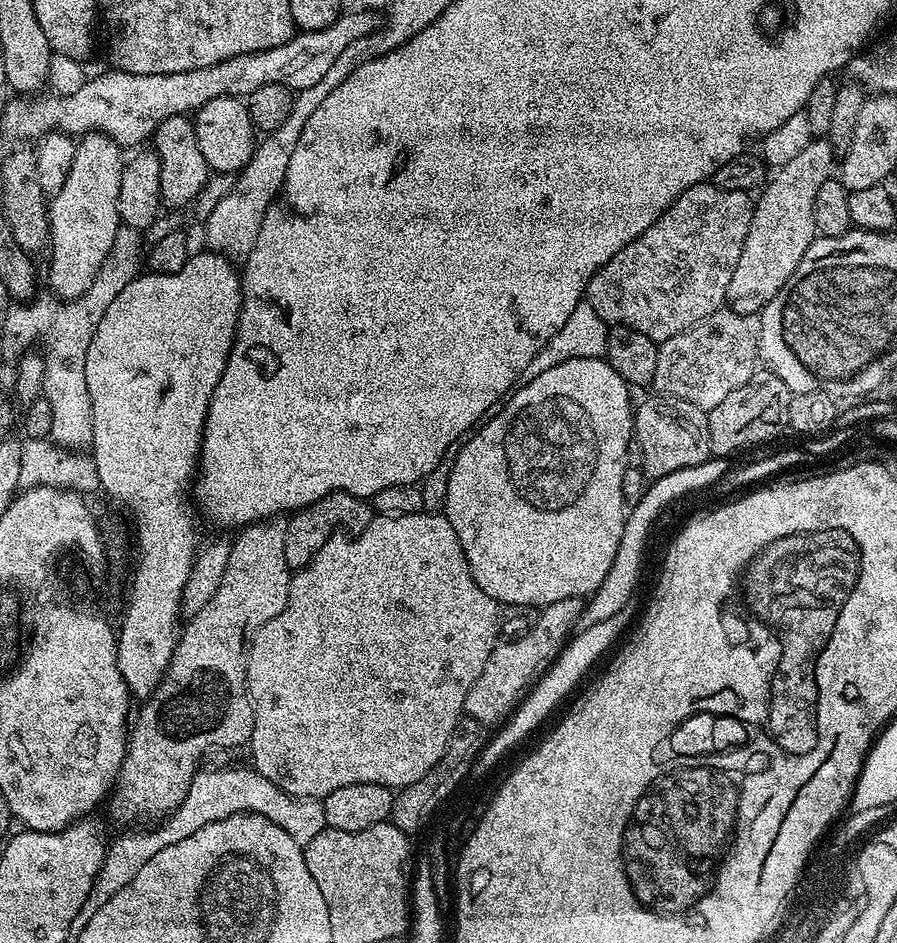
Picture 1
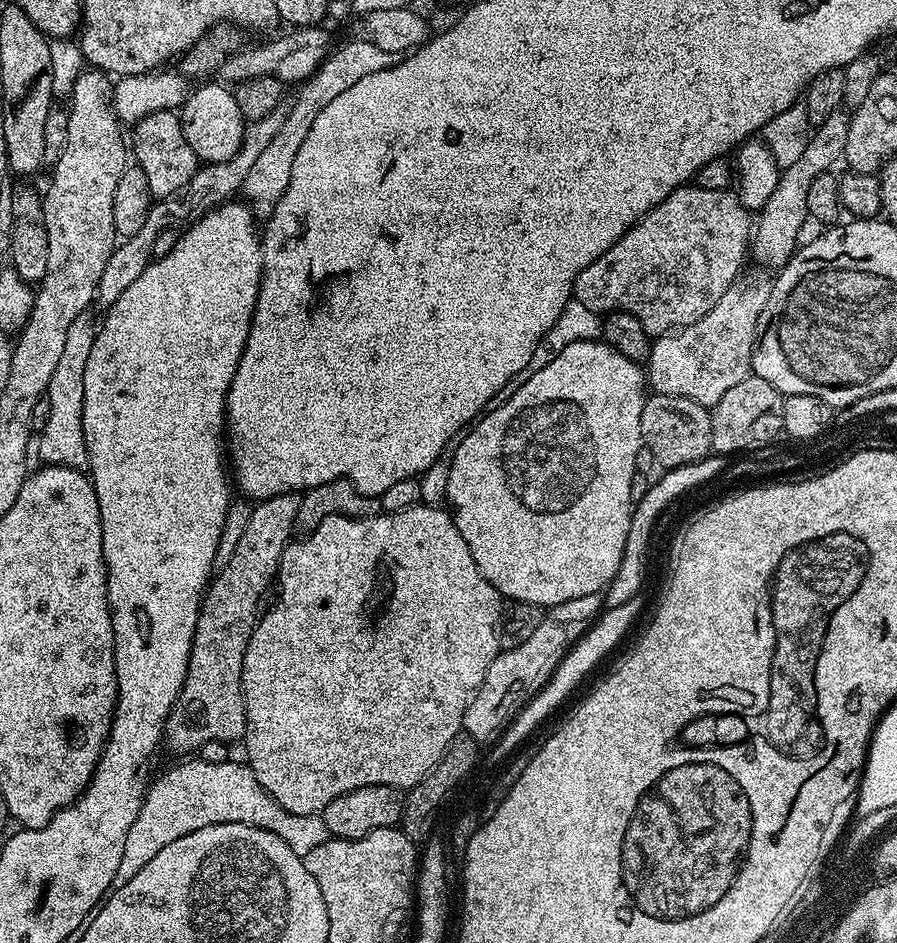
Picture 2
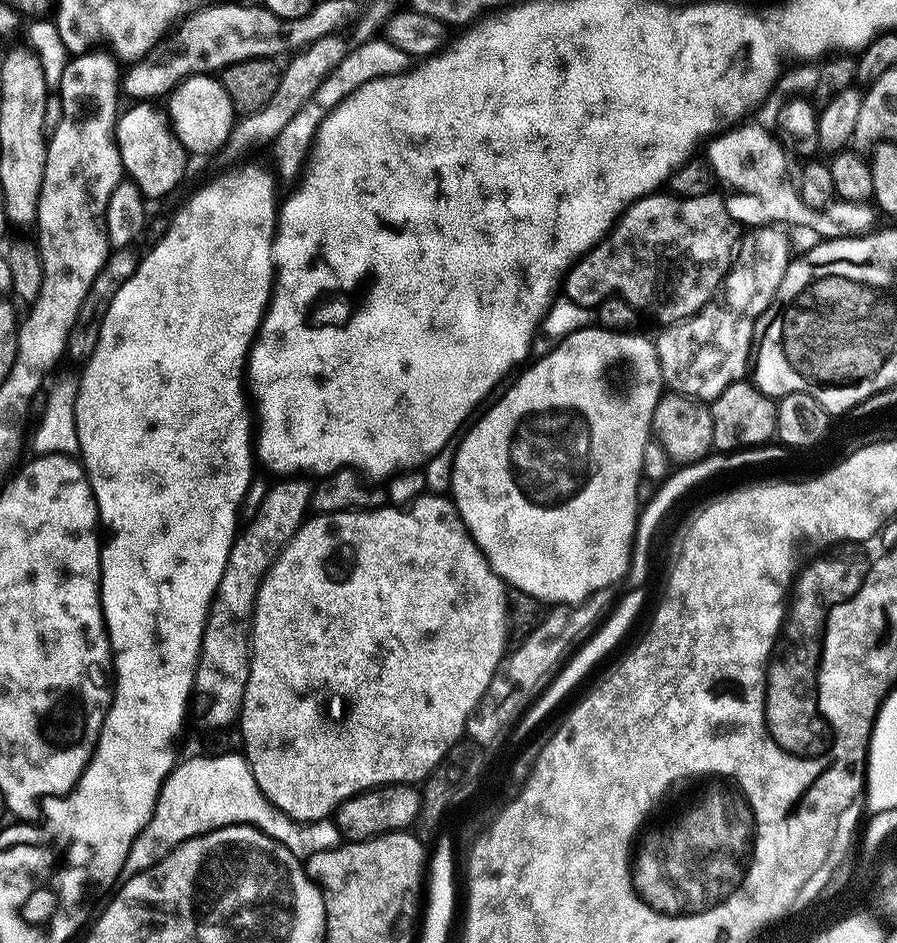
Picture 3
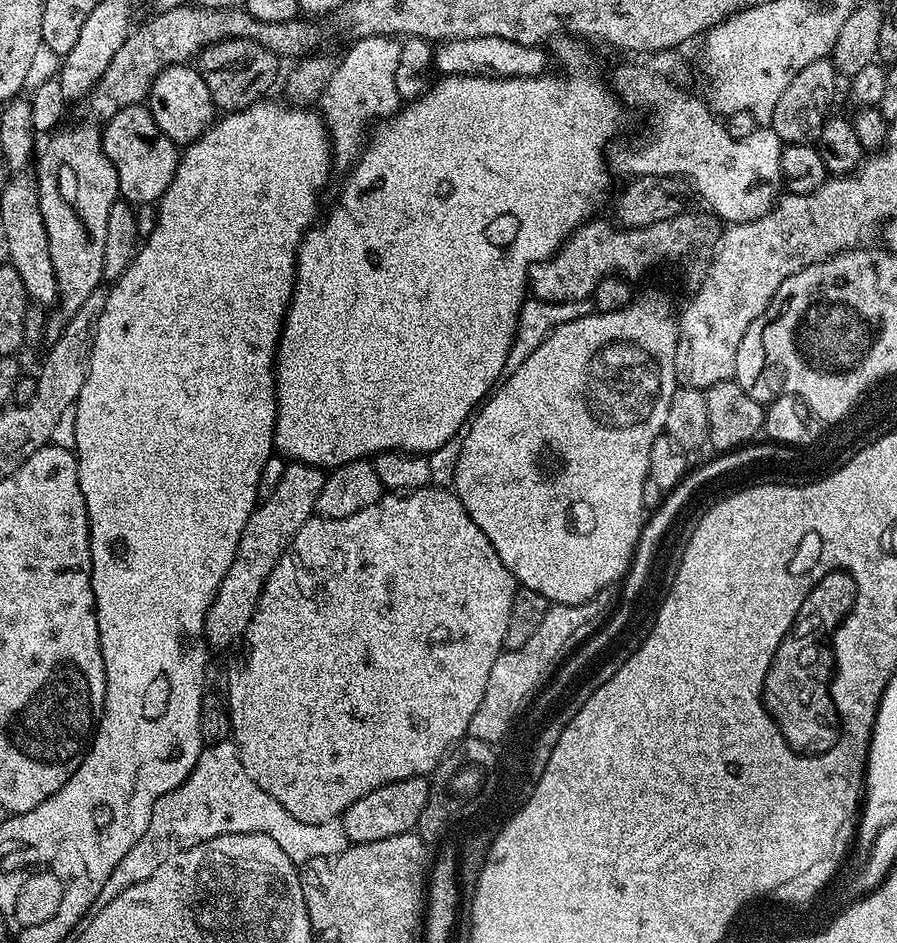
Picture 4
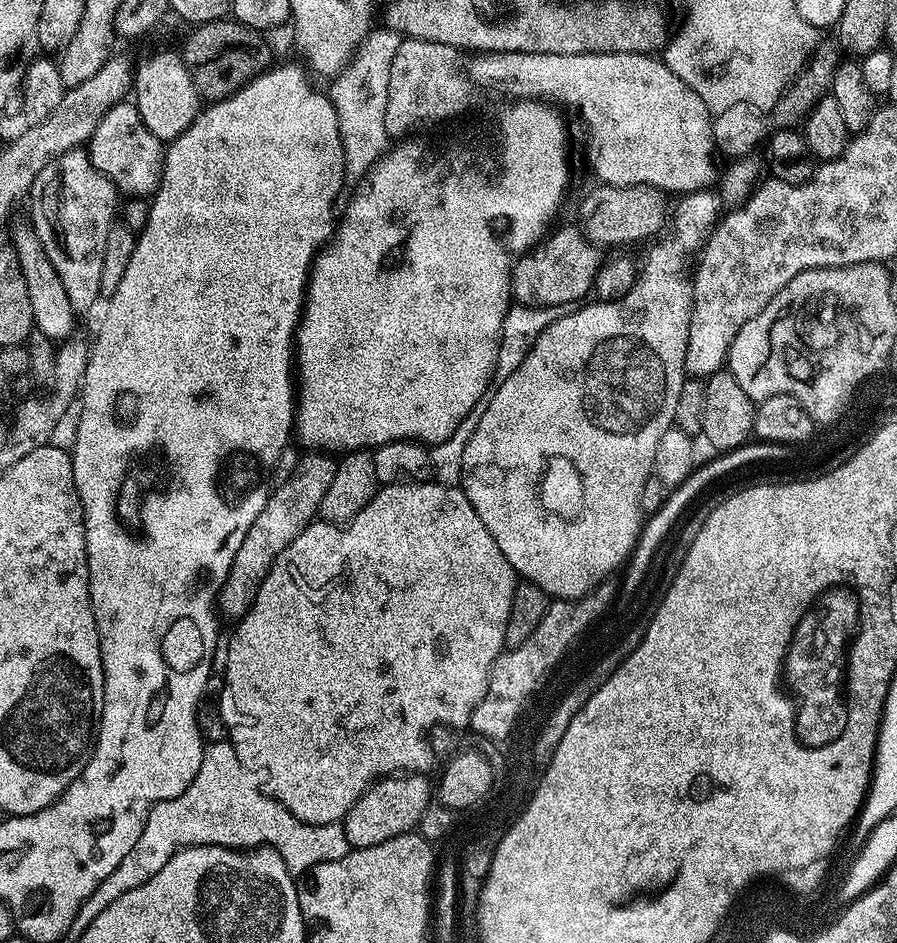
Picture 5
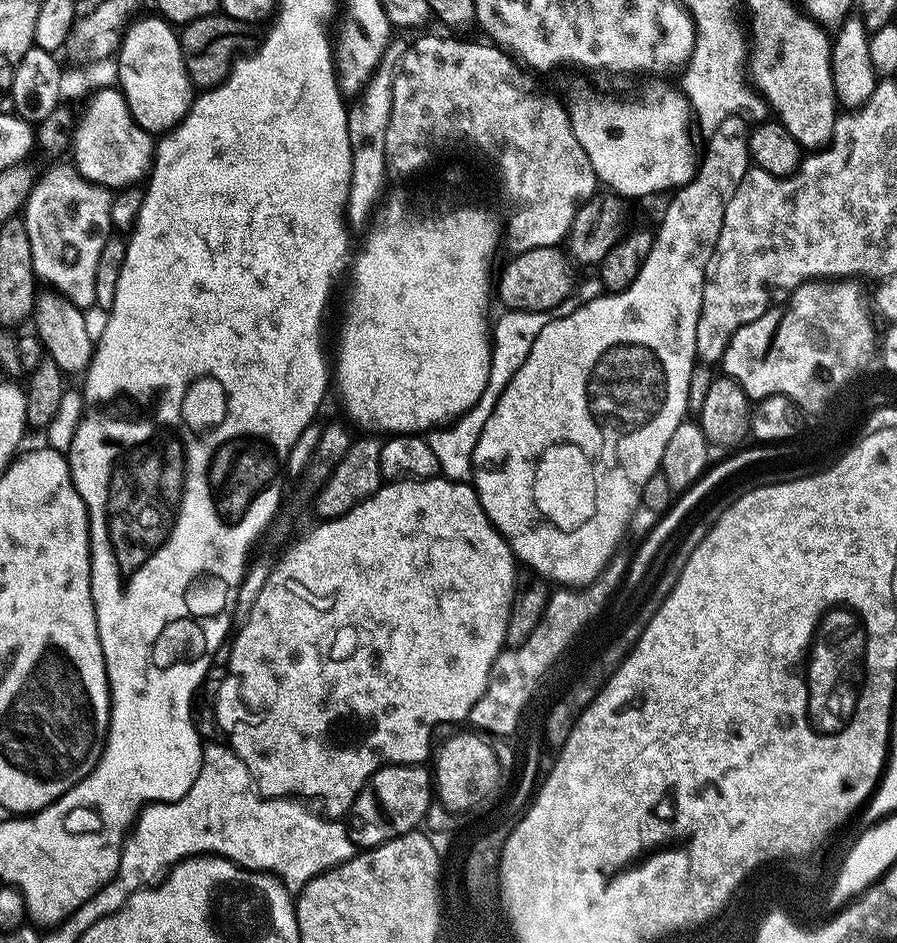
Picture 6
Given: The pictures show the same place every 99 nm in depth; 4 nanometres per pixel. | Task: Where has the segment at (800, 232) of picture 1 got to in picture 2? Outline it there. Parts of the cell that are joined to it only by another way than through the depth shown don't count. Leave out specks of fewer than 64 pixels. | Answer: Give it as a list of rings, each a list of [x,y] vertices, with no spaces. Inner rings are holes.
[[[841,110],[830,114],[826,122],[815,125],[814,131],[808,137],[806,150],[802,150],[802,158],[794,162],[794,166],[783,169],[780,173],[778,186],[774,186],[774,192],[759,209],[760,221],[755,221],[752,234],[752,255],[762,264],[781,268],[787,264],[789,258],[795,252],[799,241],[798,236],[804,228],[804,220],[809,219],[806,206],[806,193],[810,190],[810,182],[818,178],[818,174],[832,172],[835,164],[843,157],[846,146],[846,134],[850,116],[847,111]]]

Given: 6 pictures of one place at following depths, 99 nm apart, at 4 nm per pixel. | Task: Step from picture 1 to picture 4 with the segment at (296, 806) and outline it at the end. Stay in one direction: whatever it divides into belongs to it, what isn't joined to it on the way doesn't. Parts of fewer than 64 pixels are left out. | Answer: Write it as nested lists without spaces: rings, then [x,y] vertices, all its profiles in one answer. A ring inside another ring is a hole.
[[[231,739],[207,745],[201,751],[198,762],[190,775],[177,788],[162,794],[162,798],[158,798],[154,802],[150,814],[150,826],[146,830],[146,834],[142,834],[142,838],[138,838],[138,842],[134,842],[134,846],[130,846],[130,854],[126,854],[126,858],[122,858],[122,862],[118,862],[118,866],[114,866],[114,874],[110,874],[110,878],[106,878],[106,886],[102,886],[102,894],[98,894],[98,898],[92,903],[91,911],[95,913],[102,910],[102,906],[106,906],[106,902],[114,902],[114,898],[118,898],[118,894],[122,894],[122,890],[130,890],[130,886],[134,886],[138,882],[146,882],[146,878],[150,878],[154,874],[154,870],[158,870],[158,866],[162,866],[162,862],[166,862],[166,858],[173,852],[181,852],[183,848],[193,848],[196,844],[213,840],[216,836],[254,834],[255,832],[274,838],[274,842],[278,842],[282,846],[282,850],[286,850],[286,858],[290,858],[297,866],[302,866],[314,858],[337,856],[350,847],[346,838],[346,830],[339,818],[317,824],[302,822],[298,818],[294,818],[294,814],[287,812],[278,802],[274,802],[270,798],[270,794],[266,794],[266,790],[258,787],[246,774],[236,745]]]

